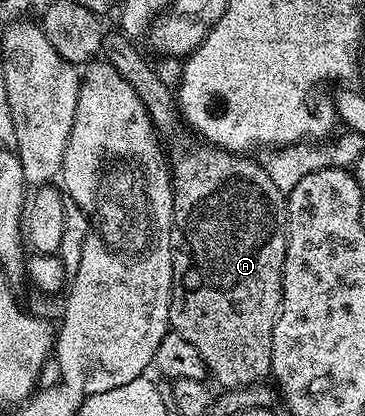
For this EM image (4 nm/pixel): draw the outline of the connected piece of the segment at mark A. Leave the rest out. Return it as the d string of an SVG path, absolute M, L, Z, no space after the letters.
M108 30L102 38L102 46L100 47L103 59L109 64L113 64L118 70L118 74L126 82L130 82L130 86L134 86L134 90L142 98L144 108L148 112L148 117L152 119L152 126L156 129L161 137L164 136L168 140L172 140L172 144L176 147L176 153L170 156L170 175L172 178L172 209L174 210L174 218L172 219L172 297L170 298L170 314L168 315L168 323L171 331L182 334L182 338L186 338L186 342L190 342L190 346L194 346L194 350L198 350L198 354L202 358L202 362L208 367L208 376L216 379L221 389L229 388L247 388L249 384L259 384L272 371L272 339L274 338L274 322L276 316L280 312L280 303L284 297L284 263L286 262L286 246L288 245L288 227L286 226L286 214L288 206L286 203L285 193L278 190L278 186L274 186L274 182L270 182L270 174L264 169L263 163L255 164L248 154L238 152L228 152L224 148L218 148L215 144L207 142L199 142L195 144L191 140L191 135L184 136L186 133L185 125L182 123L182 117L173 89L166 82L162 82L162 78L158 78L158 70L155 63L150 59L147 60L138 49L135 48L133 41L125 36L119 30Z

